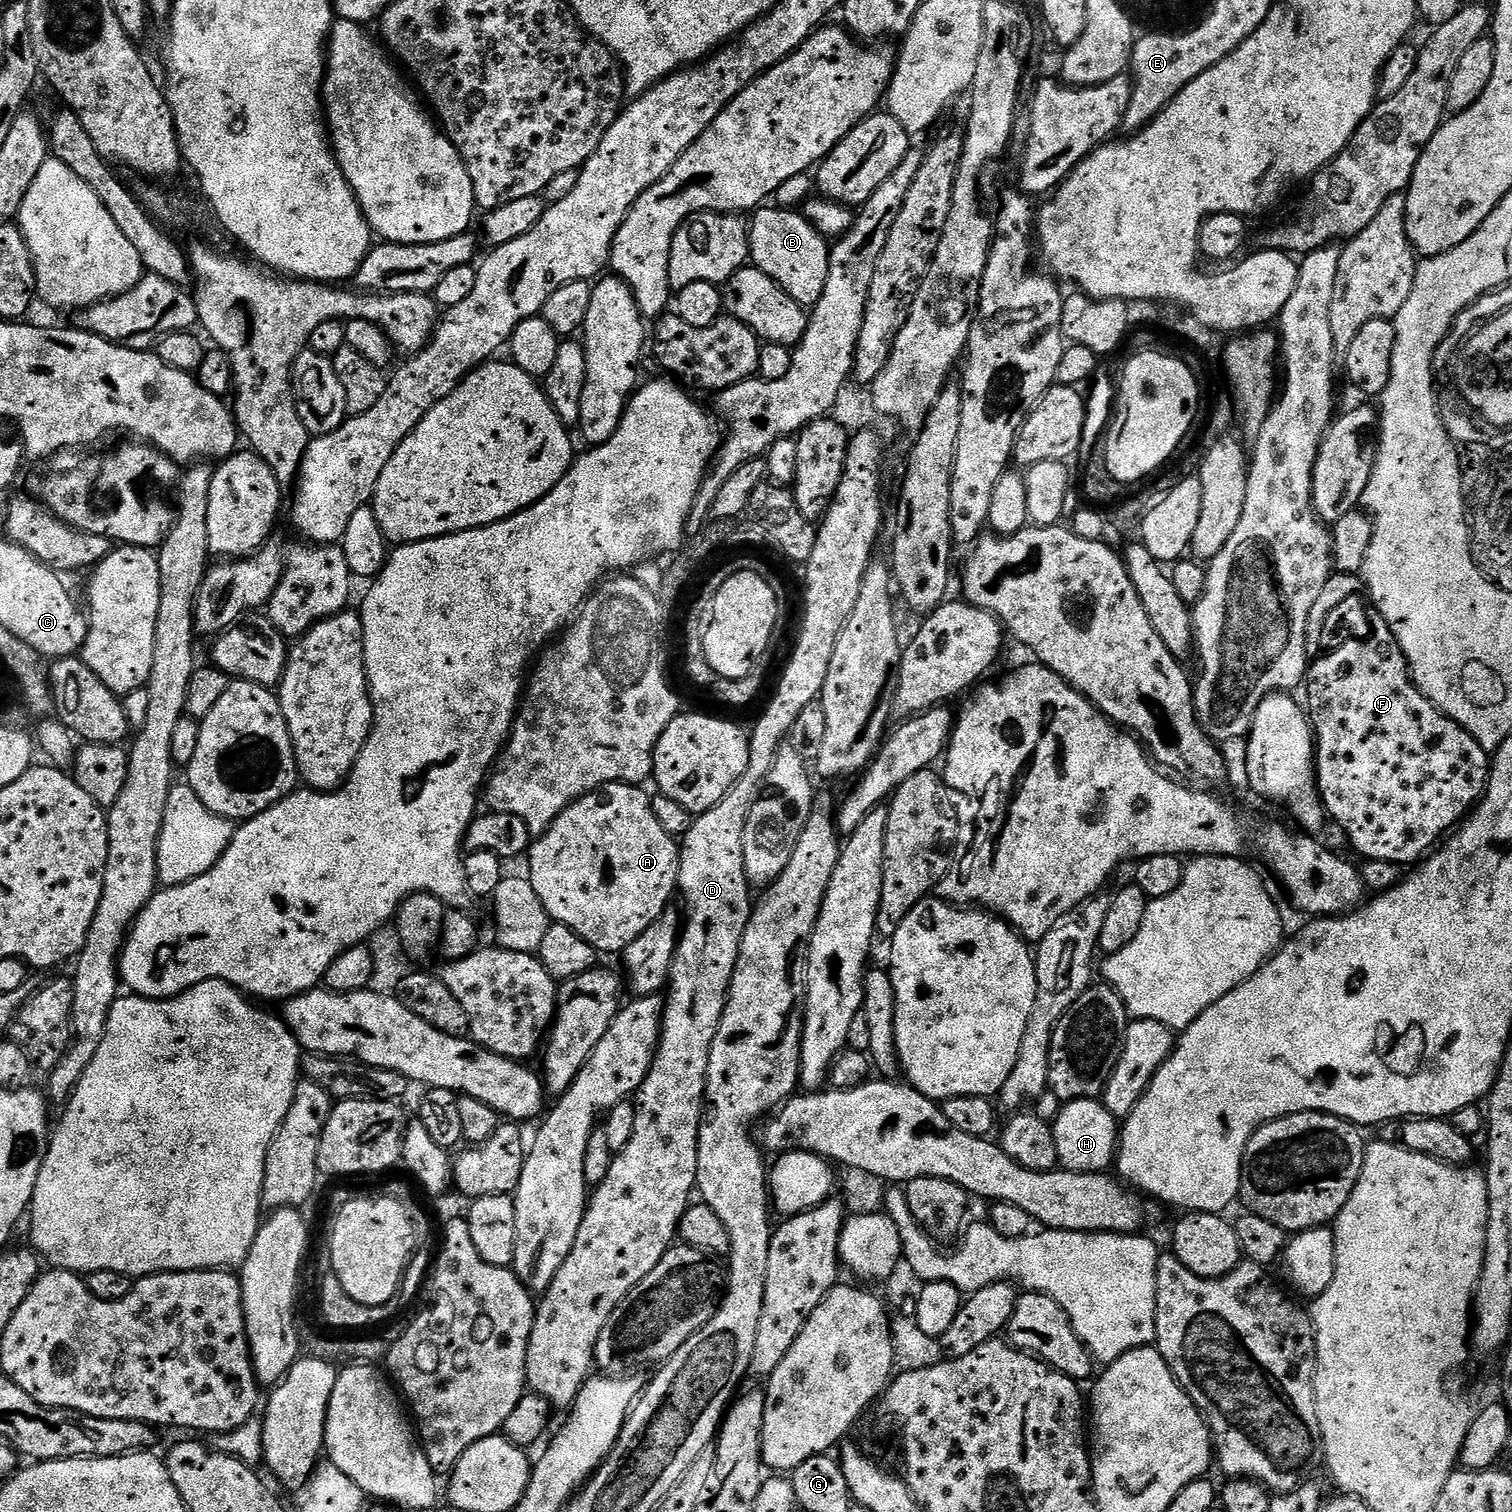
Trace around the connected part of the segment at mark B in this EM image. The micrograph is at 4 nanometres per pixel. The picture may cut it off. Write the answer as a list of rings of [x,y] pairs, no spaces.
[[[761,206],[750,216],[748,251],[751,263],[786,290],[790,298],[805,306],[816,304],[826,290],[829,241],[799,211],[768,207]]]

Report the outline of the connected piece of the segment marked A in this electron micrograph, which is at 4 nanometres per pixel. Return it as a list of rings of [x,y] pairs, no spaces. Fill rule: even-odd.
[[[606,784],[602,788],[595,788],[593,792],[588,792],[582,798],[574,801],[569,808],[562,810],[562,814],[558,814],[558,818],[552,820],[552,825],[533,839],[526,853],[526,861],[528,860],[526,878],[534,886],[534,894],[538,894],[549,917],[557,924],[570,926],[570,930],[574,930],[574,934],[586,938],[586,942],[590,942],[590,946],[594,946],[597,953],[600,954],[604,954],[604,952],[623,953],[624,948],[630,946],[630,942],[634,942],[634,938],[638,938],[638,934],[642,934],[642,930],[646,930],[656,921],[658,914],[662,914],[669,908],[673,903],[672,895],[675,897],[678,892],[681,845],[678,843],[677,837],[666,834],[666,830],[662,830],[658,818],[654,818],[652,796],[644,793],[644,790],[643,787],[634,784]]]

